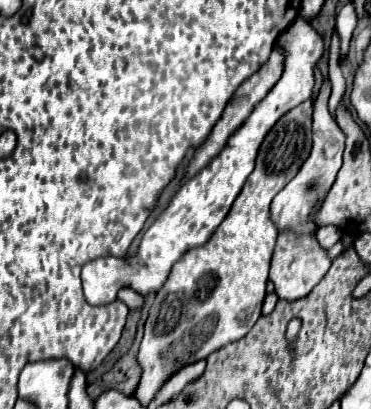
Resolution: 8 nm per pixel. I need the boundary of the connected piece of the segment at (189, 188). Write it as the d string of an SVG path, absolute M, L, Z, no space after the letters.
M301 17L279 37L281 43L285 43L285 71L279 83L269 91L269 95L253 109L249 119L229 137L225 149L211 159L207 167L203 167L195 177L191 177L173 197L169 207L157 217L157 221L145 231L141 245L133 257L116 258L113 256L99 257L83 265L81 281L85 299L91 305L107 305L117 299L117 293L122 287L131 287L139 295L157 293L163 283L167 281L167 275L173 267L173 263L189 249L203 245L215 229L221 225L221 221L227 217L235 197L239 195L241 187L245 185L249 173L255 167L255 157L259 151L259 145L263 143L269 129L293 107L299 103L311 99L313 95L313 69L317 61L323 55L323 39L317 35L317 31L311 29L309 23L305 23Z

